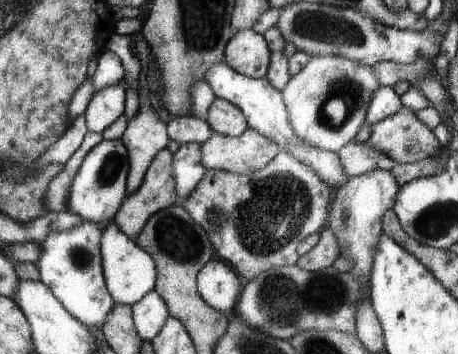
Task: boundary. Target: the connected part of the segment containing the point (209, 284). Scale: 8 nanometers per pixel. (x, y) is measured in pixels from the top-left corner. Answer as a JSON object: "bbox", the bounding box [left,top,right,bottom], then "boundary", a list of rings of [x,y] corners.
{"bbox":[198,256,241,313],"boundary":[[[215,256],[198,275],[198,292],[211,307],[229,313],[241,297],[241,280],[227,261]]]}

